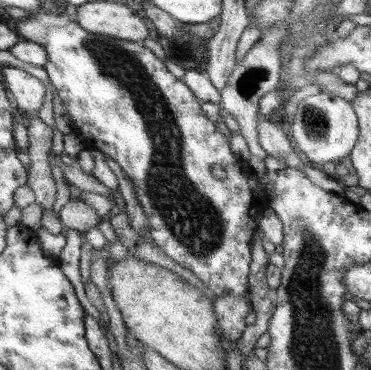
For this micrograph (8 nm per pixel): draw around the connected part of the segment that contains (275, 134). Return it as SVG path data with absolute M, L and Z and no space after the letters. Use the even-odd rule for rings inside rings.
M258 113L257 122L258 141L267 155L278 159L282 167L297 168L303 171L305 164L291 147L291 141L281 127L263 118L260 113Z

